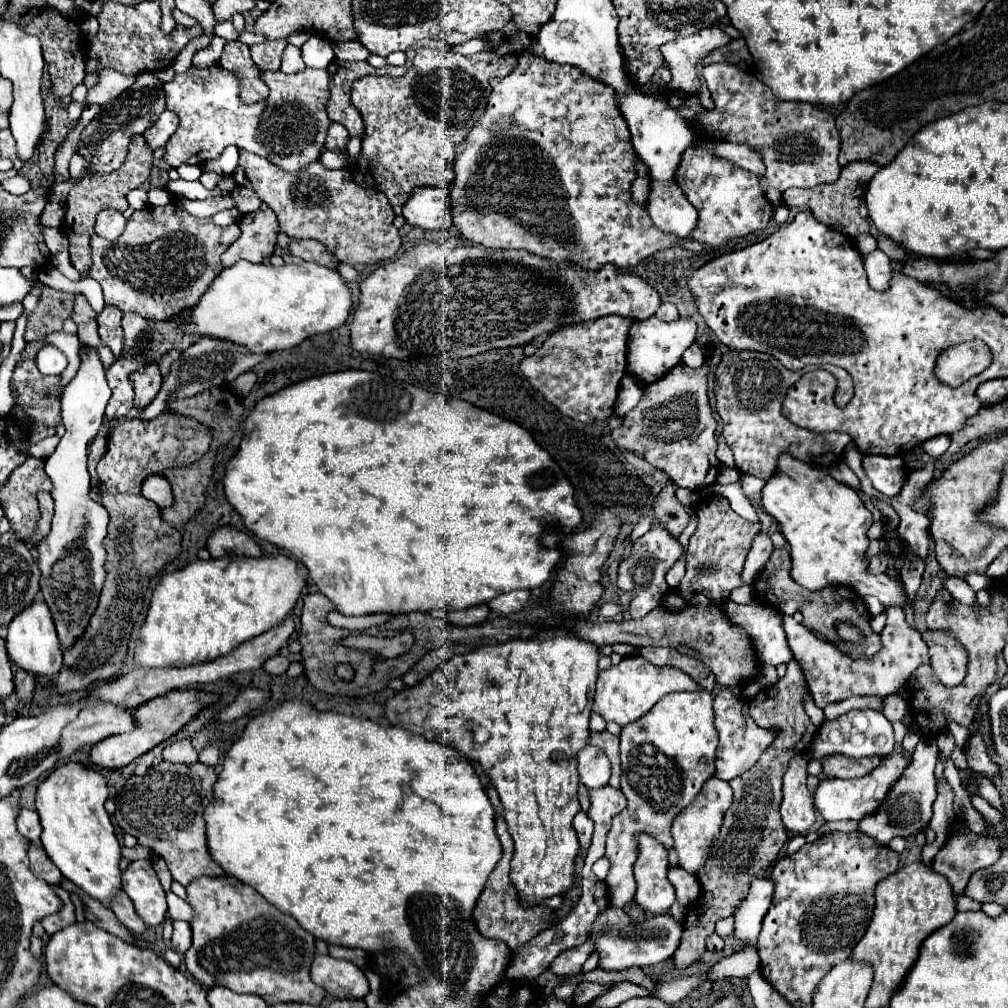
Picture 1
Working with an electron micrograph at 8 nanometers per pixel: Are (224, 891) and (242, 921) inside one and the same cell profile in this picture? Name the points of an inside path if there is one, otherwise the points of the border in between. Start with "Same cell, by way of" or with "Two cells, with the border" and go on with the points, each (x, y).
Same cell, by way of (242, 909)

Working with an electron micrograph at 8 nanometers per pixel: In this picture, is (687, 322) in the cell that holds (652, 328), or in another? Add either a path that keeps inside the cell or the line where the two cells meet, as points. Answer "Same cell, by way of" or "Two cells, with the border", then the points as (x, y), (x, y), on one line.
Same cell, by way of (655, 333)

